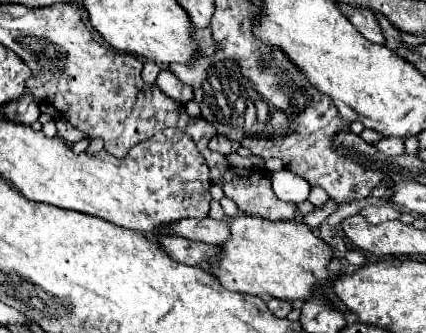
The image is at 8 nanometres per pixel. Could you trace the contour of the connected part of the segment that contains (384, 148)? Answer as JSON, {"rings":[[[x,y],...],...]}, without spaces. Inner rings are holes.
{"rings":[[[381,139],[381,141],[377,141],[375,143],[375,147],[381,151],[381,153],[385,153],[385,155],[401,155],[401,153],[405,153],[405,143],[403,143],[403,139]]]}

